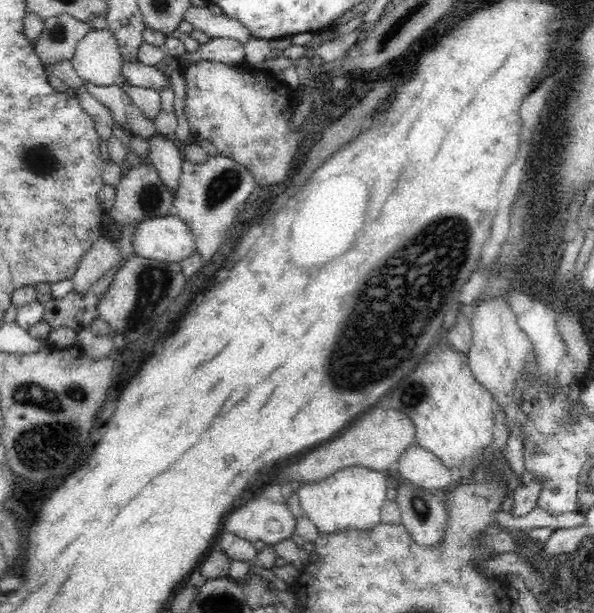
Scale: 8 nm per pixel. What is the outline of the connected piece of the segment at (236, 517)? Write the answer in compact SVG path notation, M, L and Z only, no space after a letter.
M255 498L233 509L222 524L222 531L230 532L244 541L263 541L266 545L274 545L292 536L294 516L284 503Z

